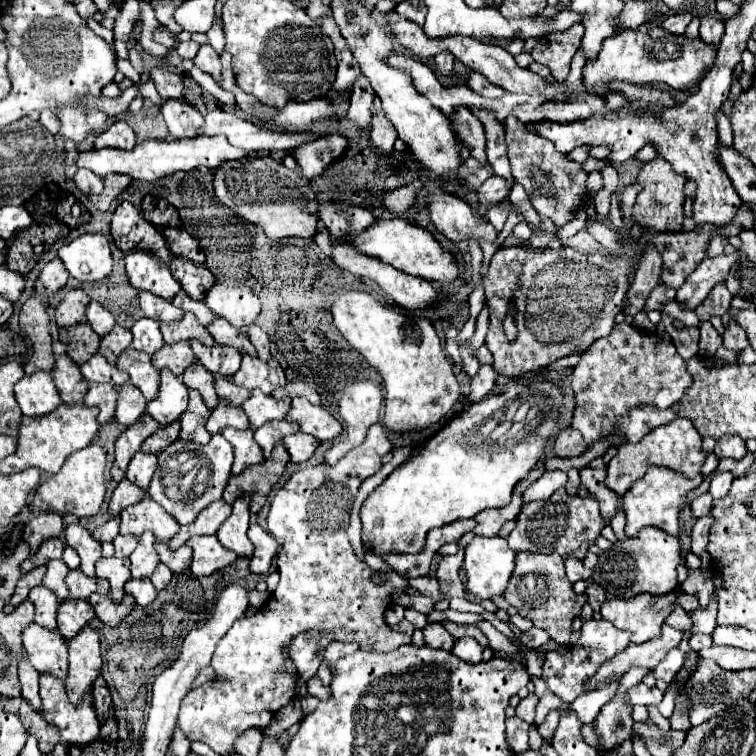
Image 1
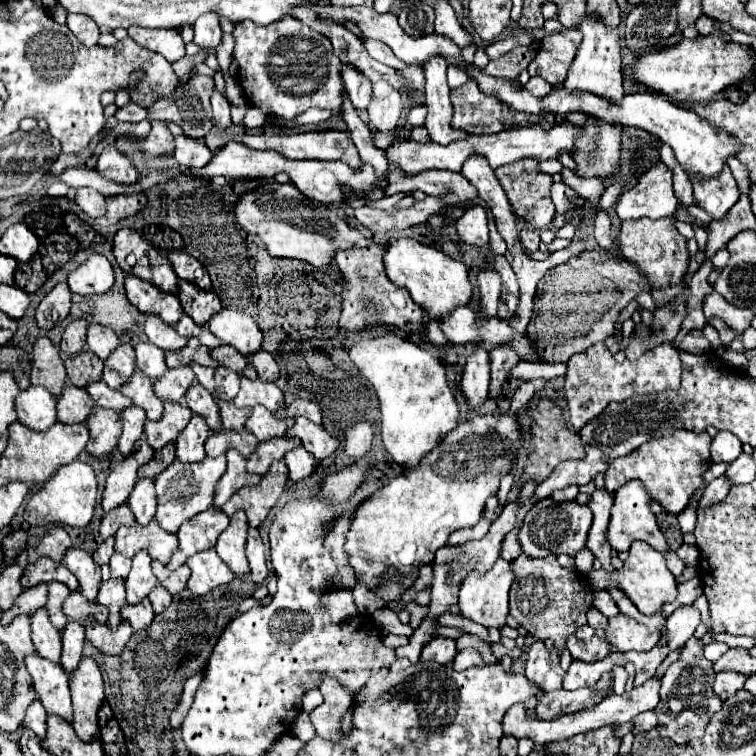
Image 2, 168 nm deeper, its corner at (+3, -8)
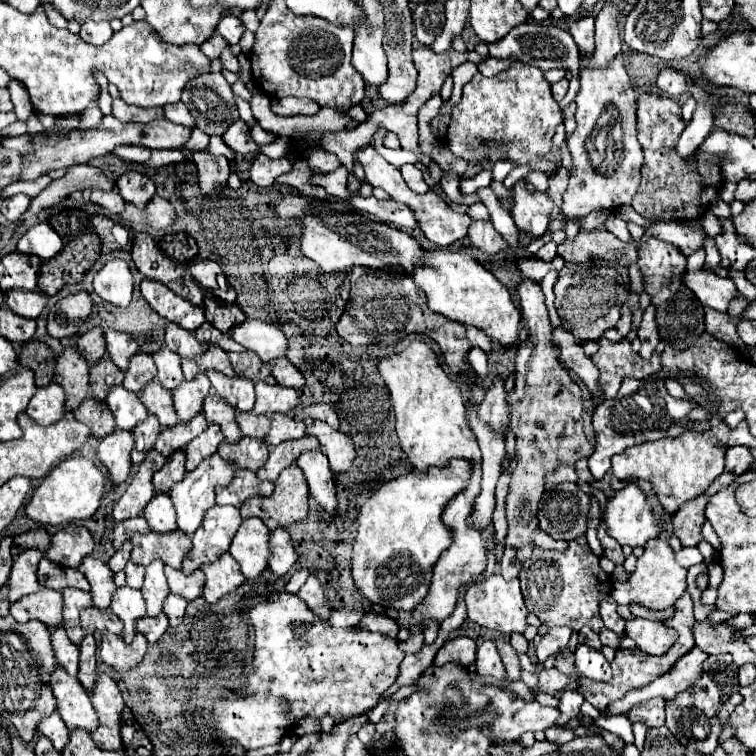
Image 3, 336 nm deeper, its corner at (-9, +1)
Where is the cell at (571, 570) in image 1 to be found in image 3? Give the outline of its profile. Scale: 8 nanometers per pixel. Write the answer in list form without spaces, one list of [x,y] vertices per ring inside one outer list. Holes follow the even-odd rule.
[[[536,529],[534,533],[532,533],[532,541],[534,541],[534,545],[538,545],[538,547],[543,547],[546,549],[555,549],[558,551],[565,550],[568,547],[568,544],[564,540],[556,541],[550,537],[547,533],[544,533],[542,529]]]

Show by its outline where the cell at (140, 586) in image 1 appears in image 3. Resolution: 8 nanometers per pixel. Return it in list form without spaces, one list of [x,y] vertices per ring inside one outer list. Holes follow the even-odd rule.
[[[160,613],[160,617],[142,617],[140,621],[136,621],[136,629],[146,635],[148,643],[156,643],[160,635],[166,631],[166,627],[168,627],[166,613]]]

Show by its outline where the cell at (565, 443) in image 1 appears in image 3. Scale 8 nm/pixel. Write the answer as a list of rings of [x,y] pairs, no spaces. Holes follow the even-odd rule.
[[[524,279],[516,287],[518,299],[520,299],[520,315],[522,315],[522,331],[520,331],[520,345],[518,345],[518,357],[516,357],[516,389],[514,393],[508,395],[510,401],[510,429],[516,435],[516,455],[518,455],[518,467],[512,471],[512,481],[510,481],[510,493],[506,497],[506,515],[508,515],[508,535],[506,535],[506,549],[500,561],[502,575],[506,579],[518,577],[518,571],[522,569],[522,563],[532,555],[534,543],[530,539],[532,531],[538,527],[536,511],[538,511],[538,501],[544,493],[544,477],[552,471],[558,469],[560,465],[574,465],[582,457],[590,457],[594,447],[584,435],[584,419],[582,419],[582,397],[580,397],[580,387],[572,381],[568,371],[560,365],[558,361],[558,349],[550,343],[550,319],[548,311],[544,305],[544,293],[540,285],[532,279]]]

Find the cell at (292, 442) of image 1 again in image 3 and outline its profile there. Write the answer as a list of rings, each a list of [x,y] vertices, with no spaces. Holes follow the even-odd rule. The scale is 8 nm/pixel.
[[[308,451],[308,453],[302,453],[296,463],[302,467],[302,471],[306,475],[310,495],[328,513],[334,513],[338,507],[338,501],[336,501],[334,473],[330,471],[328,459],[320,451]]]

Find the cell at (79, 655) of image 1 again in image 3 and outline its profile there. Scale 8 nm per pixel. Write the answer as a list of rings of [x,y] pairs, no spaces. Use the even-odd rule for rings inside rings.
[[[98,673],[94,689],[90,691],[90,701],[100,717],[96,733],[92,733],[94,743],[100,749],[122,749],[120,713],[124,709],[124,701],[116,681],[106,673]]]

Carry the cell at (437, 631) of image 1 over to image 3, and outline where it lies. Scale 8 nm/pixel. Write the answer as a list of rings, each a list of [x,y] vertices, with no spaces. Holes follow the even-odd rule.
[[[456,637],[442,645],[442,649],[436,653],[434,665],[444,665],[448,661],[456,661],[464,667],[472,665],[476,659],[476,643],[470,637]]]

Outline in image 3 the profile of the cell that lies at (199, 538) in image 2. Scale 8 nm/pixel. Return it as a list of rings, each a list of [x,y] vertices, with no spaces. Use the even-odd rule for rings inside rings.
[[[214,505],[208,509],[208,513],[204,513],[200,529],[196,529],[192,535],[192,549],[188,551],[188,557],[184,557],[182,571],[188,575],[200,565],[216,561],[224,551],[228,551],[240,523],[242,517],[232,505]]]

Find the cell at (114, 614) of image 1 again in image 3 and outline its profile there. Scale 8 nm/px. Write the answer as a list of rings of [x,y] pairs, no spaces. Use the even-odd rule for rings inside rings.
[[[102,633],[100,639],[100,657],[106,665],[112,665],[116,671],[128,671],[138,665],[146,653],[148,641],[144,641],[142,633],[136,633],[132,643],[126,643],[122,637],[114,633]]]

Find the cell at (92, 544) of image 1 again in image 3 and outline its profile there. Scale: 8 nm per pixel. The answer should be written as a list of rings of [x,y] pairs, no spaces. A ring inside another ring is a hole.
[[[88,555],[88,557],[84,557],[84,561],[82,561],[82,565],[80,565],[80,571],[82,571],[82,573],[86,575],[86,579],[90,581],[90,587],[92,587],[90,593],[92,593],[94,605],[96,605],[98,609],[108,609],[110,597],[112,597],[112,593],[114,593],[114,589],[116,589],[112,569],[110,569],[104,561]]]

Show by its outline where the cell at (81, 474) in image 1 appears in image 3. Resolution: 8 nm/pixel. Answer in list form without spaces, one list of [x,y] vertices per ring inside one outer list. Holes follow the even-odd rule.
[[[68,457],[60,461],[38,485],[30,503],[26,505],[26,515],[44,525],[60,525],[76,519],[88,519],[96,513],[100,505],[100,499],[104,495],[104,485],[106,485],[106,473],[98,469],[90,459]]]

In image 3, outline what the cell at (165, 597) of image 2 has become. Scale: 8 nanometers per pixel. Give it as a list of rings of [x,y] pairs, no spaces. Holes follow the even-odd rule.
[[[170,593],[170,595],[166,597],[166,601],[164,601],[164,613],[168,615],[170,625],[178,625],[178,623],[182,621],[186,605],[188,605],[188,601],[186,601],[184,597],[180,597],[180,595]]]

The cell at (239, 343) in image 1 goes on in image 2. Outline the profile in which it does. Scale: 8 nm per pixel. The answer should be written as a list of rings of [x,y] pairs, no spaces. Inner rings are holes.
[[[222,346],[220,350],[212,350],[210,352],[212,358],[220,364],[220,366],[226,366],[230,370],[234,370],[236,374],[242,374],[248,366],[248,358],[244,358],[236,348],[232,346]]]

